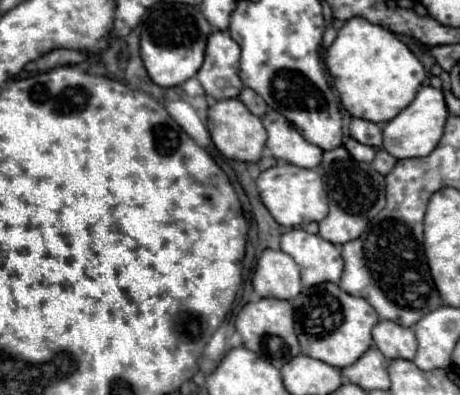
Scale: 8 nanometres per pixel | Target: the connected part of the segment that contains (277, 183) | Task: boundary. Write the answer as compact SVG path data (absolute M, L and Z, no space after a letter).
M278 162L276 166L260 172L260 176L256 178L256 190L260 194L262 204L274 216L274 220L288 228L298 228L312 220L320 222L328 214L324 182L316 170L300 168L288 162Z

